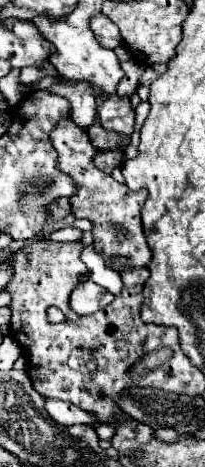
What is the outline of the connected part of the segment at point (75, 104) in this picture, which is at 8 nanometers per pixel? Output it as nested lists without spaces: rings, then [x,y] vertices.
[[[57,83],[53,85],[53,93],[59,97],[65,97],[71,103],[71,119],[81,127],[81,129],[89,129],[95,119],[95,99],[93,99],[93,91],[87,83]]]

